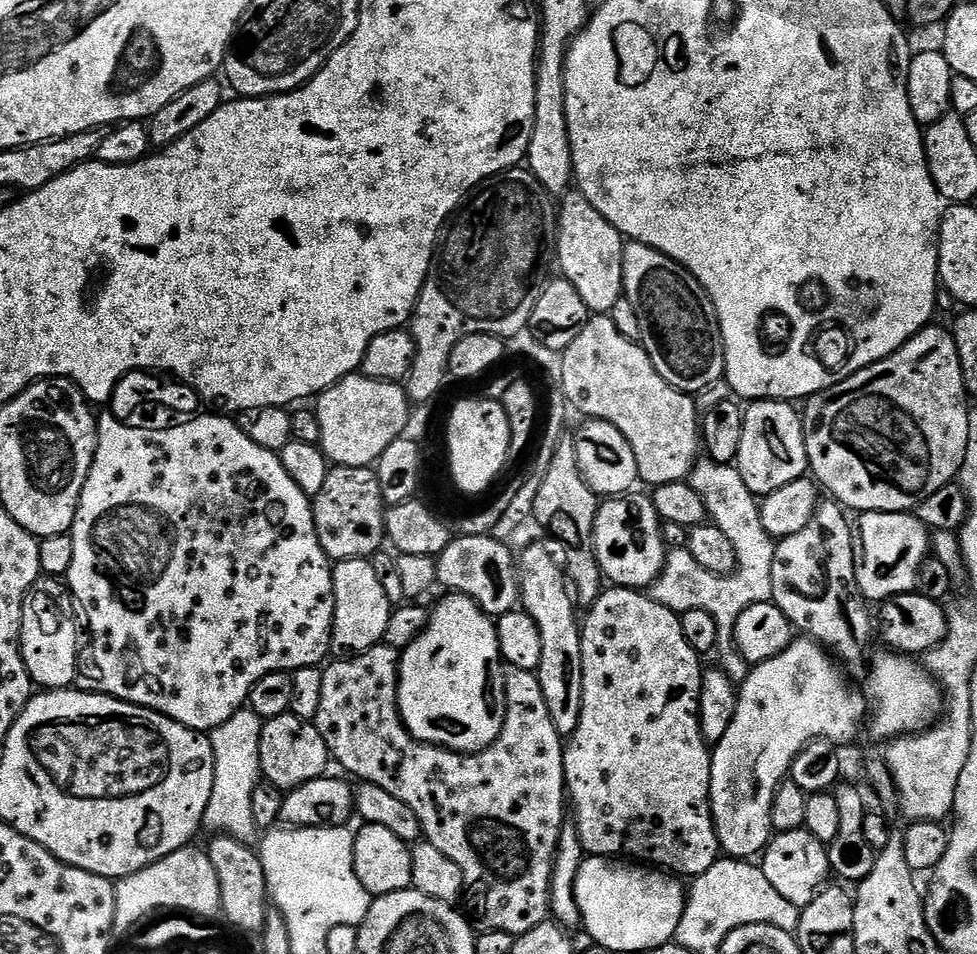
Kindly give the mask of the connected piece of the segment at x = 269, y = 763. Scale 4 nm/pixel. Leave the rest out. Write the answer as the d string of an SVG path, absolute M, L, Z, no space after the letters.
M291 712L264 721L264 729L258 742L258 754L263 779L285 790L314 782L329 771L328 747L326 742L322 742L322 734L318 734L315 723L293 716Z

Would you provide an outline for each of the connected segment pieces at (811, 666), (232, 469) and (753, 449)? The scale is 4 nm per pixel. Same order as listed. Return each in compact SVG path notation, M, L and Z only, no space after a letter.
M796 638L791 644L787 644L779 654L770 658L766 662L755 665L749 671L744 684L739 685L736 697L736 709L734 710L734 722L730 722L730 730L722 734L722 738L715 741L711 749L712 754L712 820L716 823L716 837L721 849L732 858L756 858L763 853L768 846L768 841L772 839L772 823L770 822L770 810L776 797L776 789L784 783L786 777L792 771L794 758L798 758L800 751L813 740L827 740L833 746L848 744L860 732L860 723L864 720L864 715L868 712L868 704L864 701L864 696L860 692L855 692L850 685L844 681L841 665L834 662L827 648L823 644L811 638Z
M115 411L99 413L96 456L80 495L70 535L74 542L74 562L70 562L66 583L78 608L80 603L92 631L93 668L88 676L81 675L78 680L79 687L85 692L98 692L113 696L115 700L137 704L140 708L161 712L188 728L208 734L247 705L252 687L266 674L294 673L299 668L323 665L329 659L334 622L334 564L320 545L314 526L312 500L298 490L294 478L286 474L286 466L282 466L279 455L262 450L262 446L243 432L231 415L211 414L207 420L192 420L192 424L184 424L184 428L172 428L168 432L136 432L133 428L123 428Z
M753 400L744 408L744 425L742 426L742 446L738 446L738 454L734 461L735 471L740 473L742 482L750 486L757 498L769 496L774 490L782 490L782 486L790 486L790 482L805 479L809 471L806 442L804 441L804 422L799 411L796 412L787 400Z

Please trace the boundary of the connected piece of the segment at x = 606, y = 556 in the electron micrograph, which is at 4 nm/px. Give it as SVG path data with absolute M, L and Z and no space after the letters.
M632 495L608 498L601 503L594 526L596 561L603 579L615 587L648 590L666 568L666 545L660 533L662 521L654 510L651 495Z

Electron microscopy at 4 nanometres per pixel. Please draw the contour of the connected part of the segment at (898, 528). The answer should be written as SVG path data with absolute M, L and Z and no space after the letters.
M862 512L855 521L852 533L854 546L854 574L858 578L860 593L869 602L883 602L891 596L900 596L903 592L911 592L917 587L920 568L930 556L928 551L928 535L930 529L914 514L907 512Z

